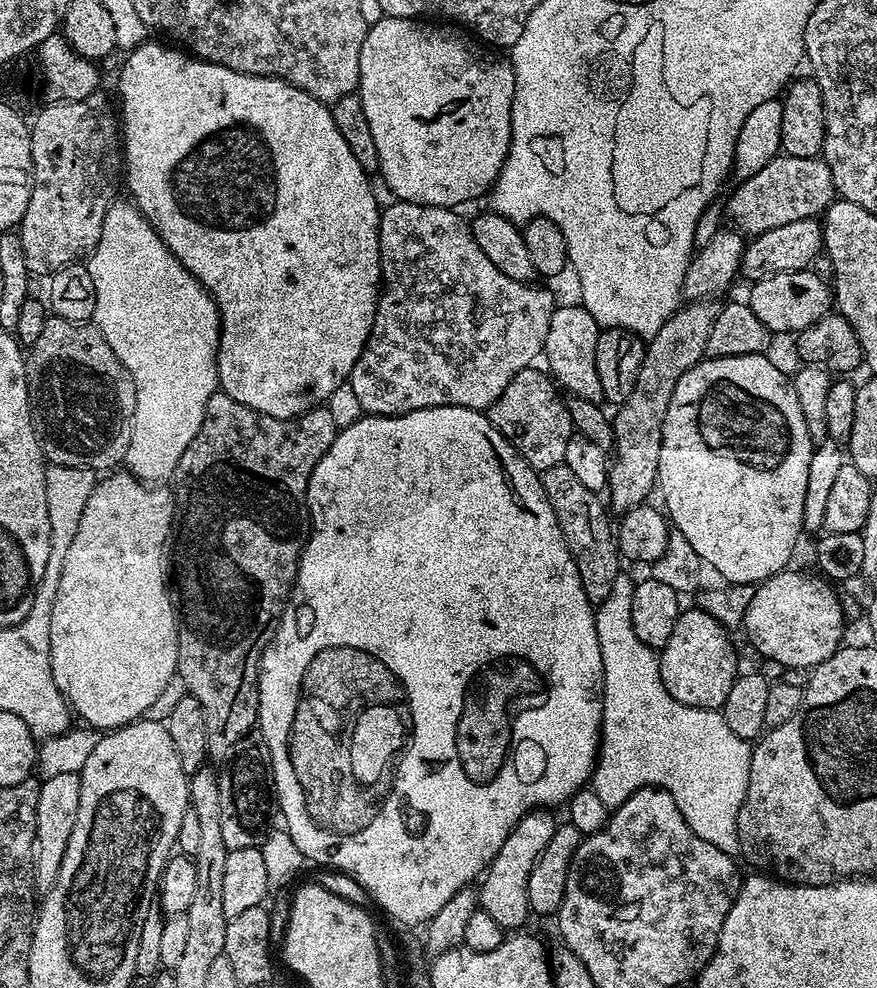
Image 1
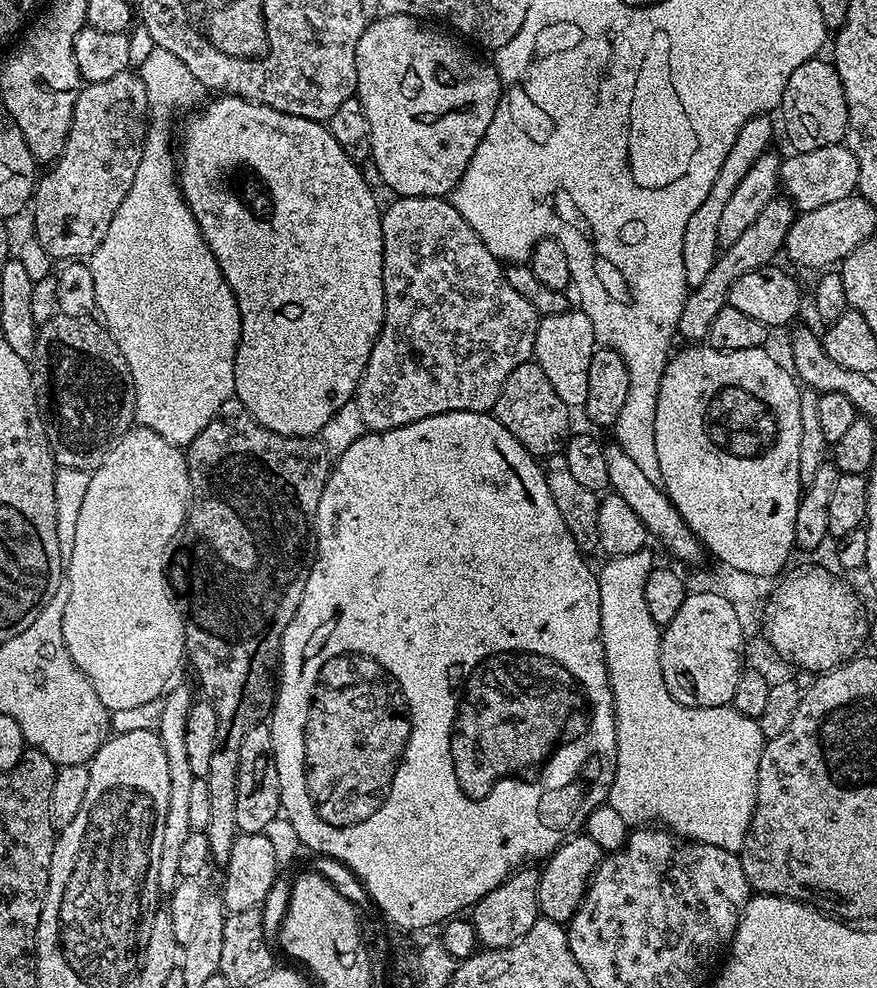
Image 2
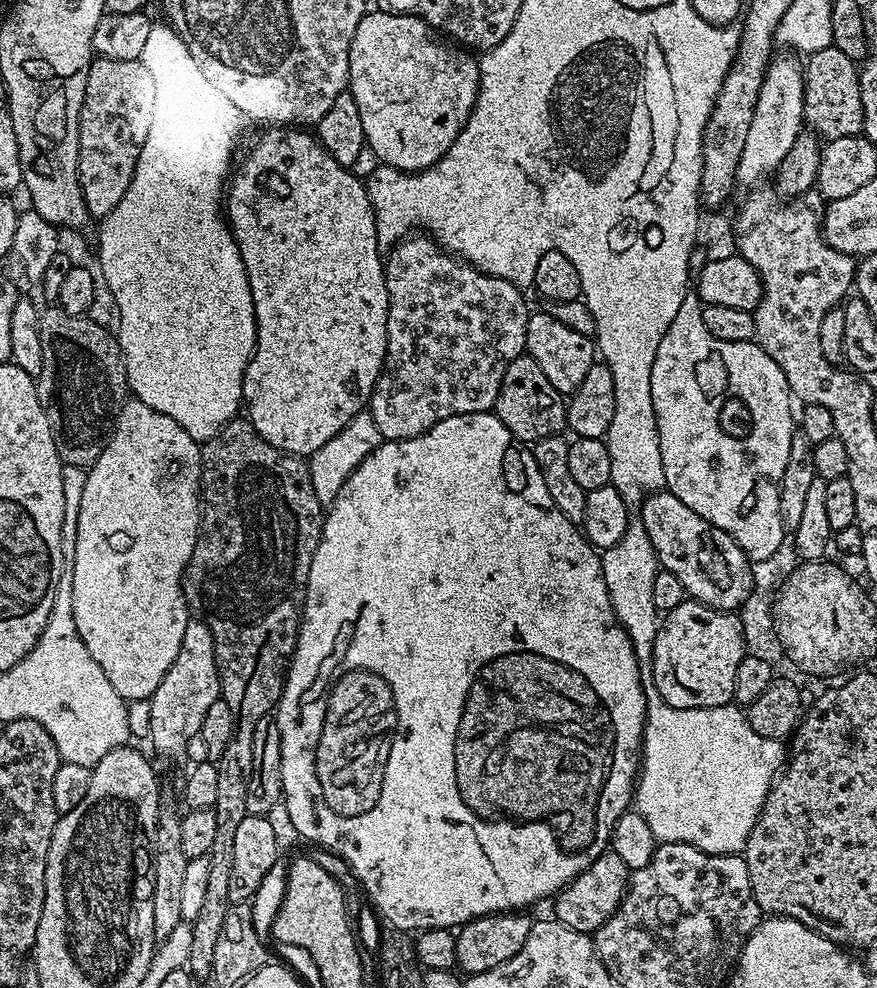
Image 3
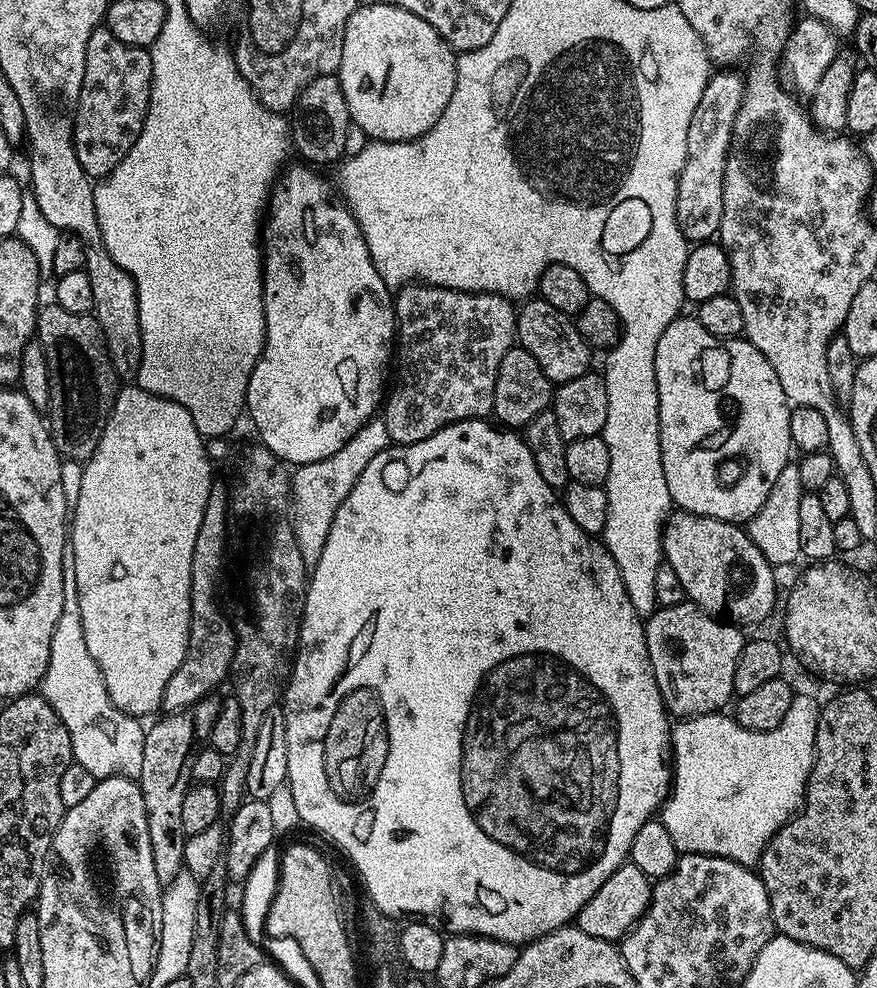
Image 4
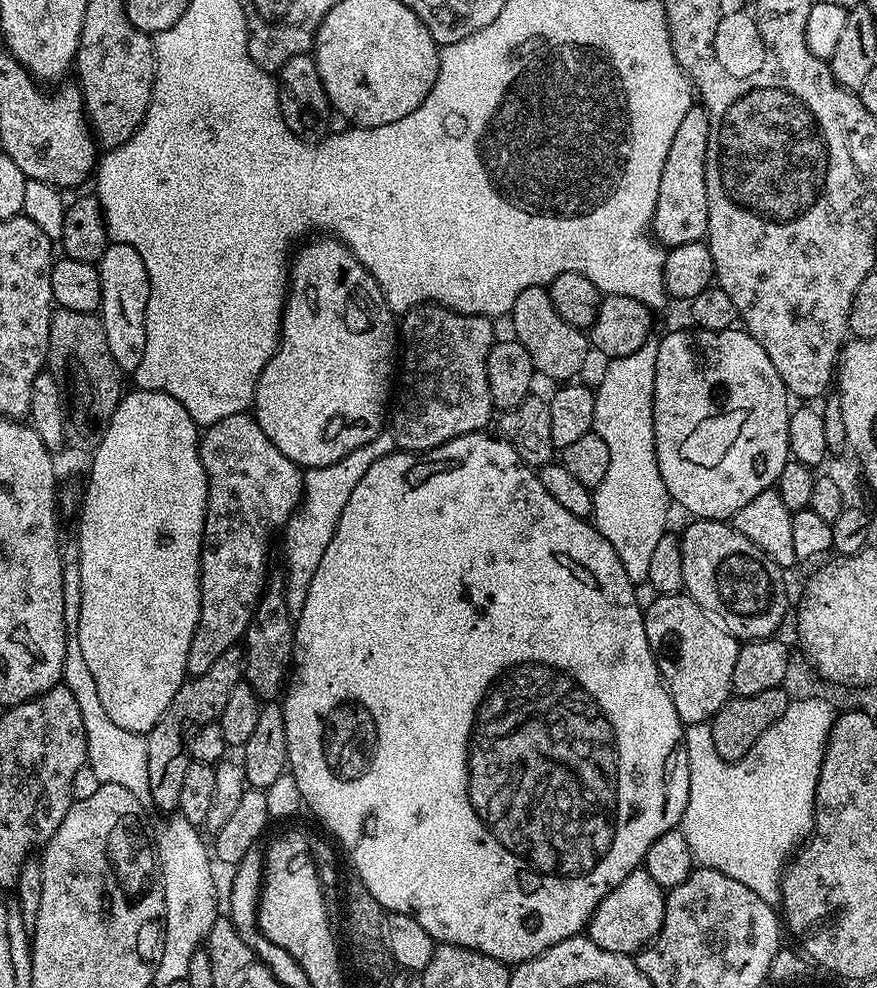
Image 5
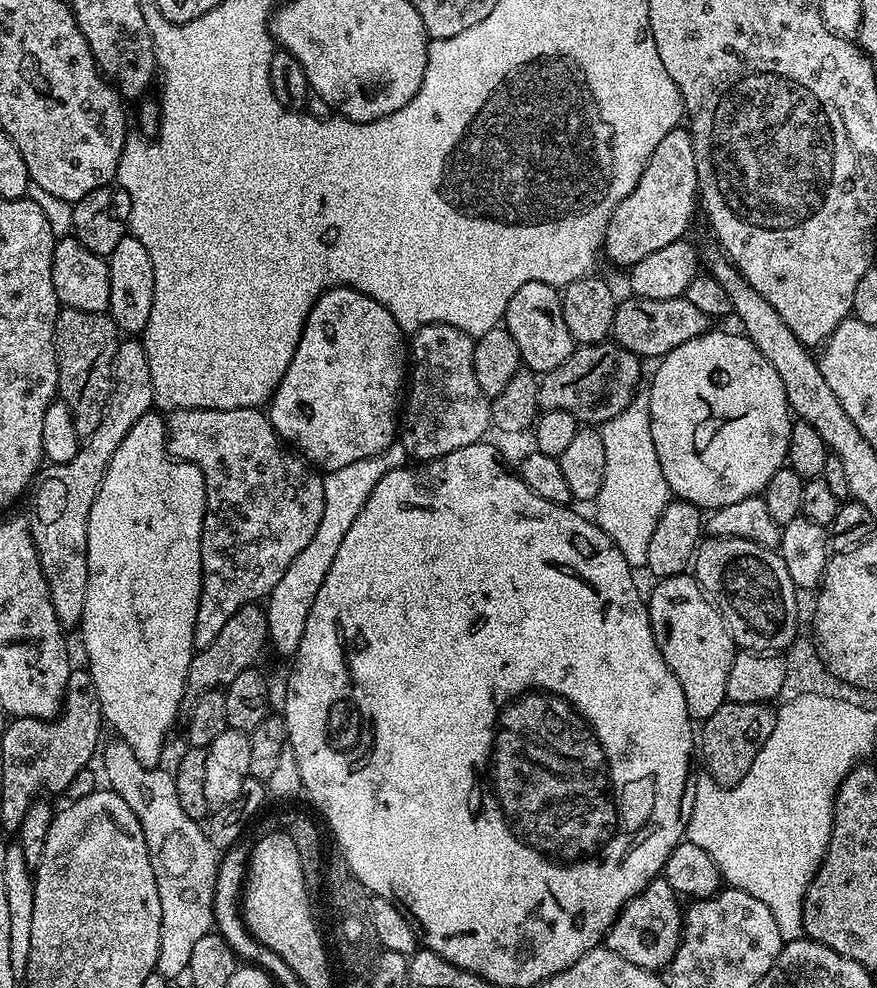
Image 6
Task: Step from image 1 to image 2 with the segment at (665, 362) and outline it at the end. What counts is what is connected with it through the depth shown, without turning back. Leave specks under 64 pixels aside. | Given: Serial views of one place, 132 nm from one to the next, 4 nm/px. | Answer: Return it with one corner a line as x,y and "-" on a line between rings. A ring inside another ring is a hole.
773,202
767,204
762,210
762,214
758,214
758,218
754,218
754,226
742,234
742,238
738,238
738,242
734,242
734,246
725,249
713,264
710,274
703,279
702,285
691,289
686,298
686,302
682,306
682,318
678,318
677,333
682,337
690,340
688,342
700,342
705,339
710,330
710,322
714,322
714,317
718,315
718,310
722,310
728,304
728,295
730,290
738,278
742,278
742,274
750,274
758,272
761,268
769,267
773,263
772,260
777,255
781,255
784,247
784,238
790,226
796,221
797,213
794,211
793,205
788,202

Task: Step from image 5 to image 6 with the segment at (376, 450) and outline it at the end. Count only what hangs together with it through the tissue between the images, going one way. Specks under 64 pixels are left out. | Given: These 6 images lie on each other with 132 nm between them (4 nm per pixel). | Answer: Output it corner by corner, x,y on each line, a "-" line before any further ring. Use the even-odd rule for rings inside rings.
398,442
391,444
382,454
374,454
374,458
362,458
362,462
350,462
350,466
342,466
338,470
324,476
324,509
322,522
318,522
318,530
314,530
314,538
302,549
302,554
286,566
286,574
274,586
274,590
266,598
268,613
268,638
271,647
276,647
287,658
295,657
298,646
302,646
302,634
306,631
306,618
310,618
310,606
314,606
314,598
318,598
318,590
322,582
326,582
326,574
330,574
330,566
334,558
338,558
338,549
342,547
342,538
346,538
350,526
354,526
354,518
362,514
362,506
366,506
366,498
390,474
390,470
398,470
409,463
408,452

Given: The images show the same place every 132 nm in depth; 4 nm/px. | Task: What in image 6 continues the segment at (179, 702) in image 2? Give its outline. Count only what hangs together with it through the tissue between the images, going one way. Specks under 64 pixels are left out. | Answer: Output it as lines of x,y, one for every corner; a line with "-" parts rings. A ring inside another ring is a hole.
177,408
173,409
167,417
168,425
168,450
177,460
187,460
190,464
196,464
198,470
204,475
206,486
206,510
204,511
204,529
200,539
200,557
202,558
202,582
200,583
200,601
198,602
198,614
194,618
194,645
197,649
210,646
214,638
226,622
239,608
247,604
263,601
278,586
282,574
286,574
286,566
302,554
302,549
314,538
314,530
318,530
318,522
322,522
322,510
324,509
324,476
313,465
309,464
303,456
297,454
289,445
281,440
269,422
267,415
257,408
229,408
218,410
217,408

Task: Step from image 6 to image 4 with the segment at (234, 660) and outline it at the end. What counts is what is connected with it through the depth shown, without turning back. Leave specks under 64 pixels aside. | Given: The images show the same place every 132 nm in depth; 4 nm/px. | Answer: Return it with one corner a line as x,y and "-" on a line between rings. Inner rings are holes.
206,698
188,714
168,714
157,722
153,728
149,727
144,733
144,749
142,750
142,766
138,773
138,783
142,790
142,798
146,806
146,826
150,826
150,846
154,854
154,870
158,873
158,882
161,886
167,886
179,878
179,874
185,871
184,866
184,841
186,839
182,830
182,798
187,794
190,784
186,779
186,769
190,764
190,757
193,755
192,739
196,732
211,733
212,723
220,709
215,699

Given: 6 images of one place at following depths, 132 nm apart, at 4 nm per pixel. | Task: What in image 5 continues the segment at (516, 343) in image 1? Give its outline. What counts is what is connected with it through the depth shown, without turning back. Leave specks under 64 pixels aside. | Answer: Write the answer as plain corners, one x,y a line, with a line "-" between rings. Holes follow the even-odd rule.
433,303
416,304
411,310
403,313
398,332
402,337
404,373
401,376
399,373
398,384
404,389
400,392
400,401
397,404
395,401
394,411
390,416
390,431
396,440
397,449
405,452
427,452
447,440
489,427
488,419
494,415
494,409
486,362
494,343
492,324
493,321
489,317
455,312
453,308
443,308
442,305

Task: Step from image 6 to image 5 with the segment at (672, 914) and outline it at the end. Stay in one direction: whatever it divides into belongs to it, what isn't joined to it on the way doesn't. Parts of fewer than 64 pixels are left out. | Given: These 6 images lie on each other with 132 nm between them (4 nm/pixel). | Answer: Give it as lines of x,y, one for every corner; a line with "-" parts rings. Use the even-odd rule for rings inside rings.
641,866
635,868
594,910
594,914
588,920
586,935
602,950
617,952
623,956
632,956
639,953
640,949
651,944
653,938
660,933
664,921
665,889
650,878
648,869

